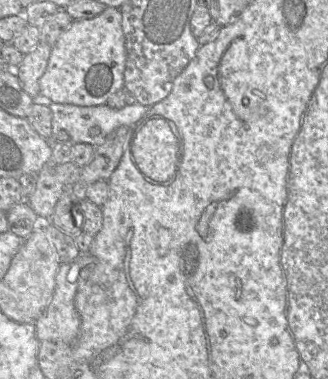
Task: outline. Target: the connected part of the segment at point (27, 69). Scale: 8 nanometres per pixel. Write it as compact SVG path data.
M46 43L38 45L27 54L15 69L24 91L32 98L40 94L40 78L43 76L50 58L52 46Z

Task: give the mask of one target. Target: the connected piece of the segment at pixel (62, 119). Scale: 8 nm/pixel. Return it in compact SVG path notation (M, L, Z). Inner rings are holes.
M136 102L132 105L125 105L124 108L115 110L107 104L96 106L77 106L72 104L57 104L50 103L49 107L53 113L52 118L52 136L47 140L51 145L59 142L56 139L56 134L59 130L65 130L70 135L70 140L73 144L88 143L93 146L98 146L104 143L108 134L120 126L133 127L148 111L148 107Z

